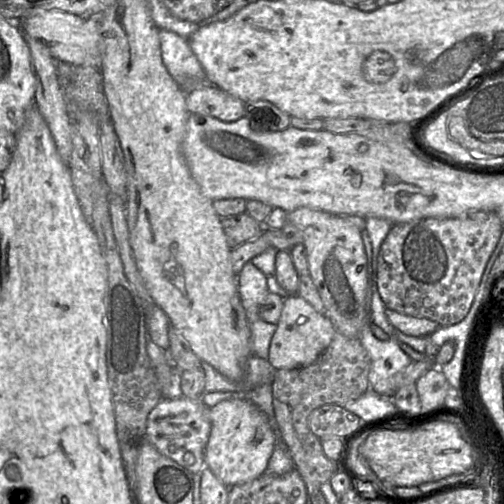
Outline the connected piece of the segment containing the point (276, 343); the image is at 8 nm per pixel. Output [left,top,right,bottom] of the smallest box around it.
[268,294,335,369]

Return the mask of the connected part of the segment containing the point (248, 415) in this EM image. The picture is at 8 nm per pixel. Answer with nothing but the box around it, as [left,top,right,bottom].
[204,395,278,486]

